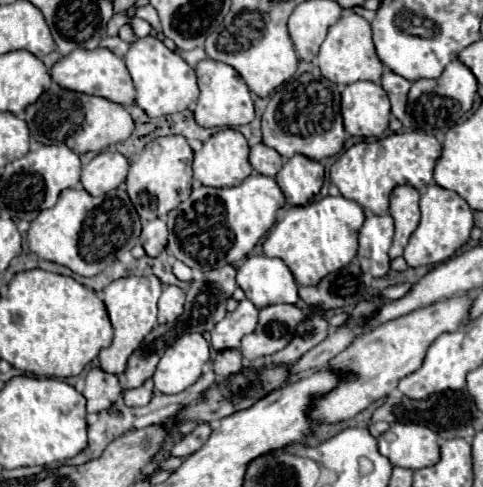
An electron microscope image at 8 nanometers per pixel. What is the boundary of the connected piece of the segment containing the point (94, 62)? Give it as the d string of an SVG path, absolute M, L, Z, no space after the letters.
M76 49L68 57L62 57L60 61L54 63L50 69L52 81L56 81L60 87L76 91L76 93L86 93L86 95L96 95L104 97L108 101L120 103L124 107L130 107L134 103L134 83L130 81L130 73L122 61L122 57L116 57L108 49L92 49L90 53L82 53L82 49Z

